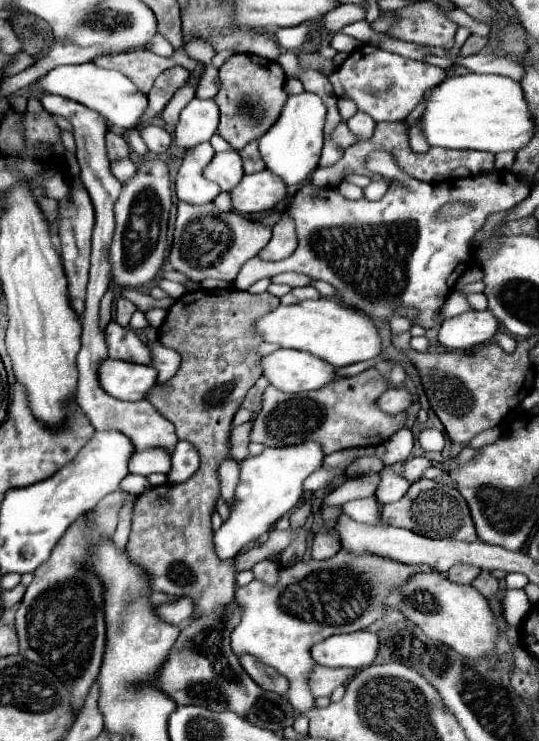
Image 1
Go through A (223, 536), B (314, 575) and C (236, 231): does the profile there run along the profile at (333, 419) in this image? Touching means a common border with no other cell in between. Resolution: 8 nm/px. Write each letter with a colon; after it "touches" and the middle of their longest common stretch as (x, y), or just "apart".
A: touches (300, 441)
B: apart
C: apart

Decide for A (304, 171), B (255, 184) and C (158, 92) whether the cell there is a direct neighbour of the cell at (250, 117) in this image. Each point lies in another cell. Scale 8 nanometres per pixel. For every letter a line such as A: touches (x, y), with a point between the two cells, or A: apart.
A: touches (277, 120)
B: apart
C: apart

